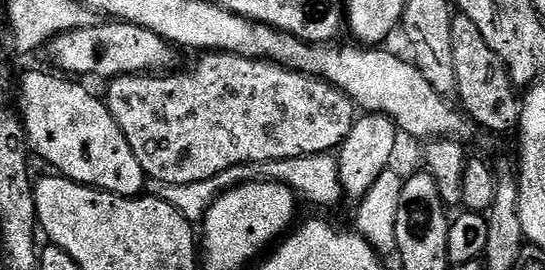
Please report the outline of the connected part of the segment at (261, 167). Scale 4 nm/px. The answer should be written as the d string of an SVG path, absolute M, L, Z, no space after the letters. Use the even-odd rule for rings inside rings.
M329 152L312 154L304 158L288 158L287 160L277 160L276 162L264 162L263 164L241 164L235 168L224 170L219 176L208 178L204 182L195 184L185 184L176 186L175 184L165 184L159 180L153 181L149 185L149 195L160 198L191 222L201 222L206 217L207 210L216 202L216 198L230 188L235 188L238 184L244 184L248 180L271 180L277 184L283 184L293 189L296 194L307 196L314 204L334 204L338 199L343 199L344 193L342 183L338 177L337 159Z

